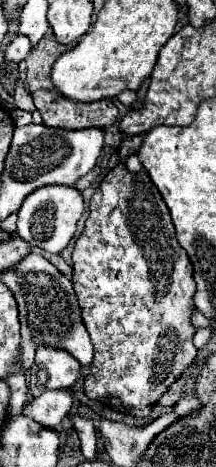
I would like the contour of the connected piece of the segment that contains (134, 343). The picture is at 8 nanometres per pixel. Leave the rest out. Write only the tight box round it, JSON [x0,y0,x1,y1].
[73,164,197,418]

